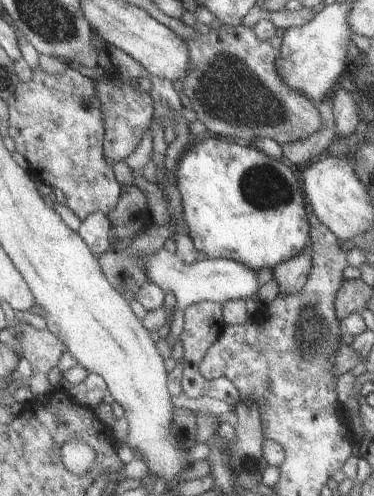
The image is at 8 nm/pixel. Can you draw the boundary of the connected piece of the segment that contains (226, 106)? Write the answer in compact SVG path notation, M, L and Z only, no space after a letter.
M247 23L237 26L215 24L208 35L198 34L197 39L186 39L191 66L183 77L183 91L192 101L196 117L206 126L207 135L214 135L253 145L256 138L270 138L280 145L306 139L322 127L317 103L292 91L277 74L276 58L279 56L282 38L278 35L268 41L260 41Z

